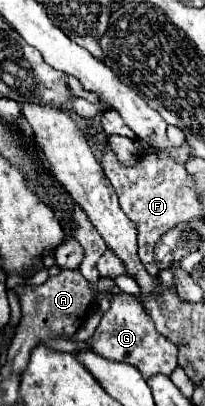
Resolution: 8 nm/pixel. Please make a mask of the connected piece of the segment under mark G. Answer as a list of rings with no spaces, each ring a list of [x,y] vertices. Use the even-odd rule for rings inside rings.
[[[118,293],[112,297],[110,309],[102,315],[98,329],[90,339],[90,347],[92,351],[106,359],[134,365],[146,379],[150,379],[156,373],[170,375],[178,365],[176,363],[178,347],[156,331],[150,315],[144,311],[140,301],[128,293]]]

